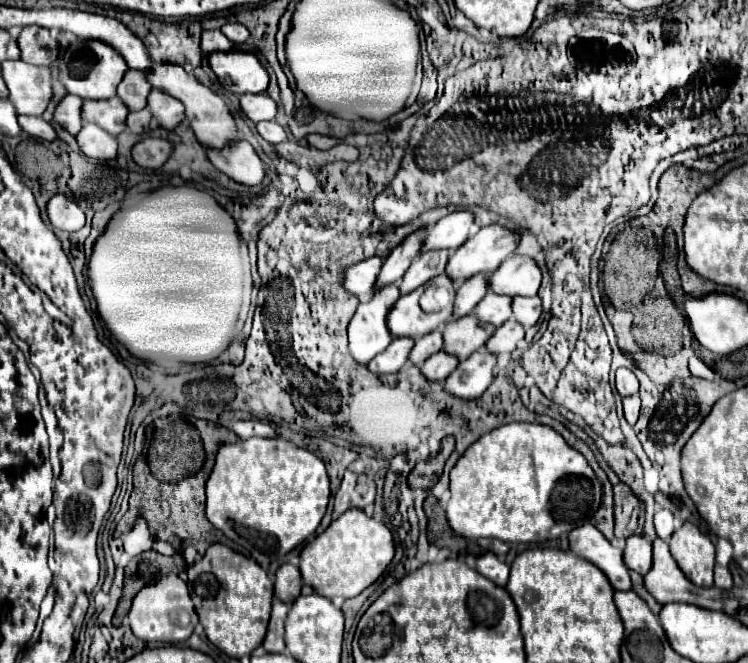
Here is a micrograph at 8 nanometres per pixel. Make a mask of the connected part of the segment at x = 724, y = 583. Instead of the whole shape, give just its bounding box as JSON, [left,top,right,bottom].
[714,565,732,591]

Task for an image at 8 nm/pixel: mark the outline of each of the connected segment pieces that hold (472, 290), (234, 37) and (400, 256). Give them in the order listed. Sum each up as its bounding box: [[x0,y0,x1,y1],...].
[[454,275,488,319],[222,23,250,45],[376,235,422,289]]

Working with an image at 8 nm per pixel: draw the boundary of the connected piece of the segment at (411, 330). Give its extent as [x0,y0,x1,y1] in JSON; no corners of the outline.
[386,287,450,339]

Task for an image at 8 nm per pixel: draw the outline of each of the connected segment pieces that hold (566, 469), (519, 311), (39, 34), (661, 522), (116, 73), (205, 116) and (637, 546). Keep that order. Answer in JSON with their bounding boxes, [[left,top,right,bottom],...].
[[448,423,602,543],[512,297,542,329],[18,25,58,65],[654,509,674,541],[58,41,128,99],[146,63,238,147],[624,535,652,575]]

